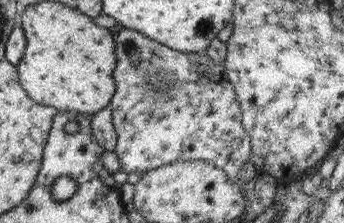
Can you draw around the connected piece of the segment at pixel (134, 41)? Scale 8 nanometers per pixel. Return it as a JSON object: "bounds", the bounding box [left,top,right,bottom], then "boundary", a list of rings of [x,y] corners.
{"bounds":[109,30,249,193],"boundary":[[[121,30],[115,38],[115,68],[113,68],[114,93],[109,101],[111,122],[117,136],[115,156],[123,174],[148,171],[179,160],[207,161],[221,169],[241,193],[247,181],[238,174],[241,166],[249,162],[249,134],[241,124],[240,107],[235,92],[227,80],[225,66],[213,64],[204,52],[177,52],[159,42],[151,42],[133,30]]]}

